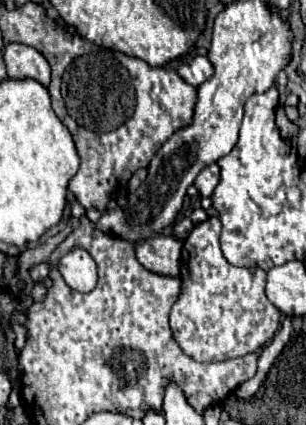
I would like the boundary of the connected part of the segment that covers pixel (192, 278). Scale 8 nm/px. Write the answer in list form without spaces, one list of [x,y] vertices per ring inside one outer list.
[[[210,217],[188,233],[182,247],[182,259],[180,259],[182,293],[170,309],[170,329],[176,343],[188,357],[200,363],[226,361],[232,357],[254,353],[262,349],[276,335],[278,325],[280,325],[280,311],[268,301],[264,293],[266,271],[262,271],[260,267],[246,269],[246,267],[230,265],[220,251],[220,229],[222,229],[220,219]]]

